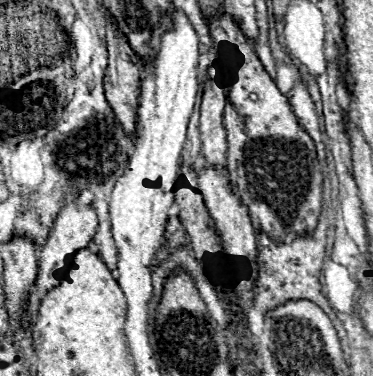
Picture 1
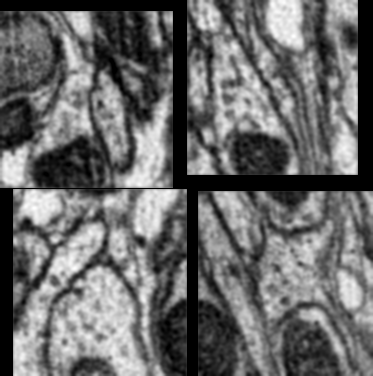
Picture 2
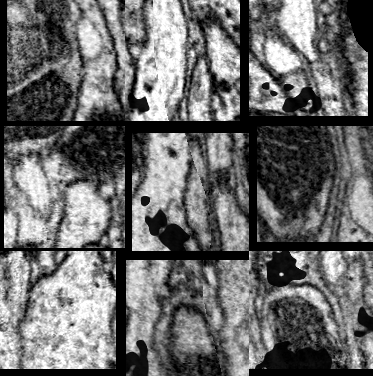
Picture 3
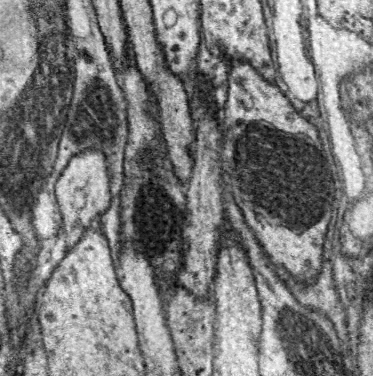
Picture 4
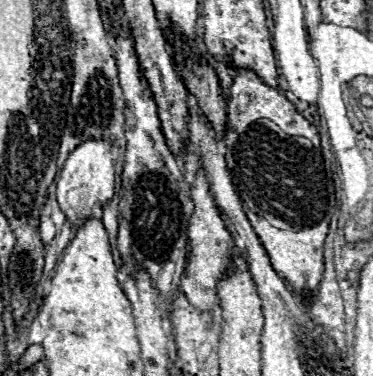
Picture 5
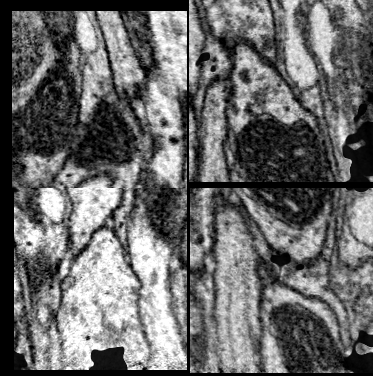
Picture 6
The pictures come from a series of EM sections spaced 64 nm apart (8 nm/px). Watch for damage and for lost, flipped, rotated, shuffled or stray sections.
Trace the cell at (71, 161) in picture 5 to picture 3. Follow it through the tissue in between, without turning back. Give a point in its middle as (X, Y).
(88, 212)

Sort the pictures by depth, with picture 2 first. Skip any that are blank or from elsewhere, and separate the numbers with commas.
2, 1, 3, 6, 4, 5

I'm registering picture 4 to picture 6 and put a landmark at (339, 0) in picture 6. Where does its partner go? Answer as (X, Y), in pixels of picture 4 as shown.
(336, 9)

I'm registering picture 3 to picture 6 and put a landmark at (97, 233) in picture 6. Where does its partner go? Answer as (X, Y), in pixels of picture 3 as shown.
(92, 243)

